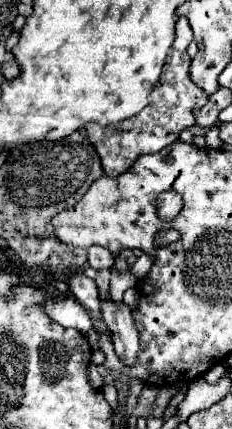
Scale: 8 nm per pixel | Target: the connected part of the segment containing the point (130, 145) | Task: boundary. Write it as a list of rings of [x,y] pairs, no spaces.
[[[179,18],[175,42],[173,42],[167,62],[163,66],[163,74],[161,74],[159,82],[155,84],[155,90],[151,92],[153,102],[149,108],[141,110],[133,118],[127,118],[119,124],[107,126],[101,132],[95,130],[95,124],[87,124],[87,136],[101,158],[105,176],[115,178],[115,176],[127,172],[141,154],[155,154],[155,152],[167,148],[169,144],[173,144],[179,138],[181,130],[191,128],[195,124],[193,112],[207,104],[207,94],[199,86],[195,86],[189,76],[191,58],[187,56],[187,46],[191,44],[191,40],[193,40],[193,32],[191,32],[189,22],[185,18]]]

